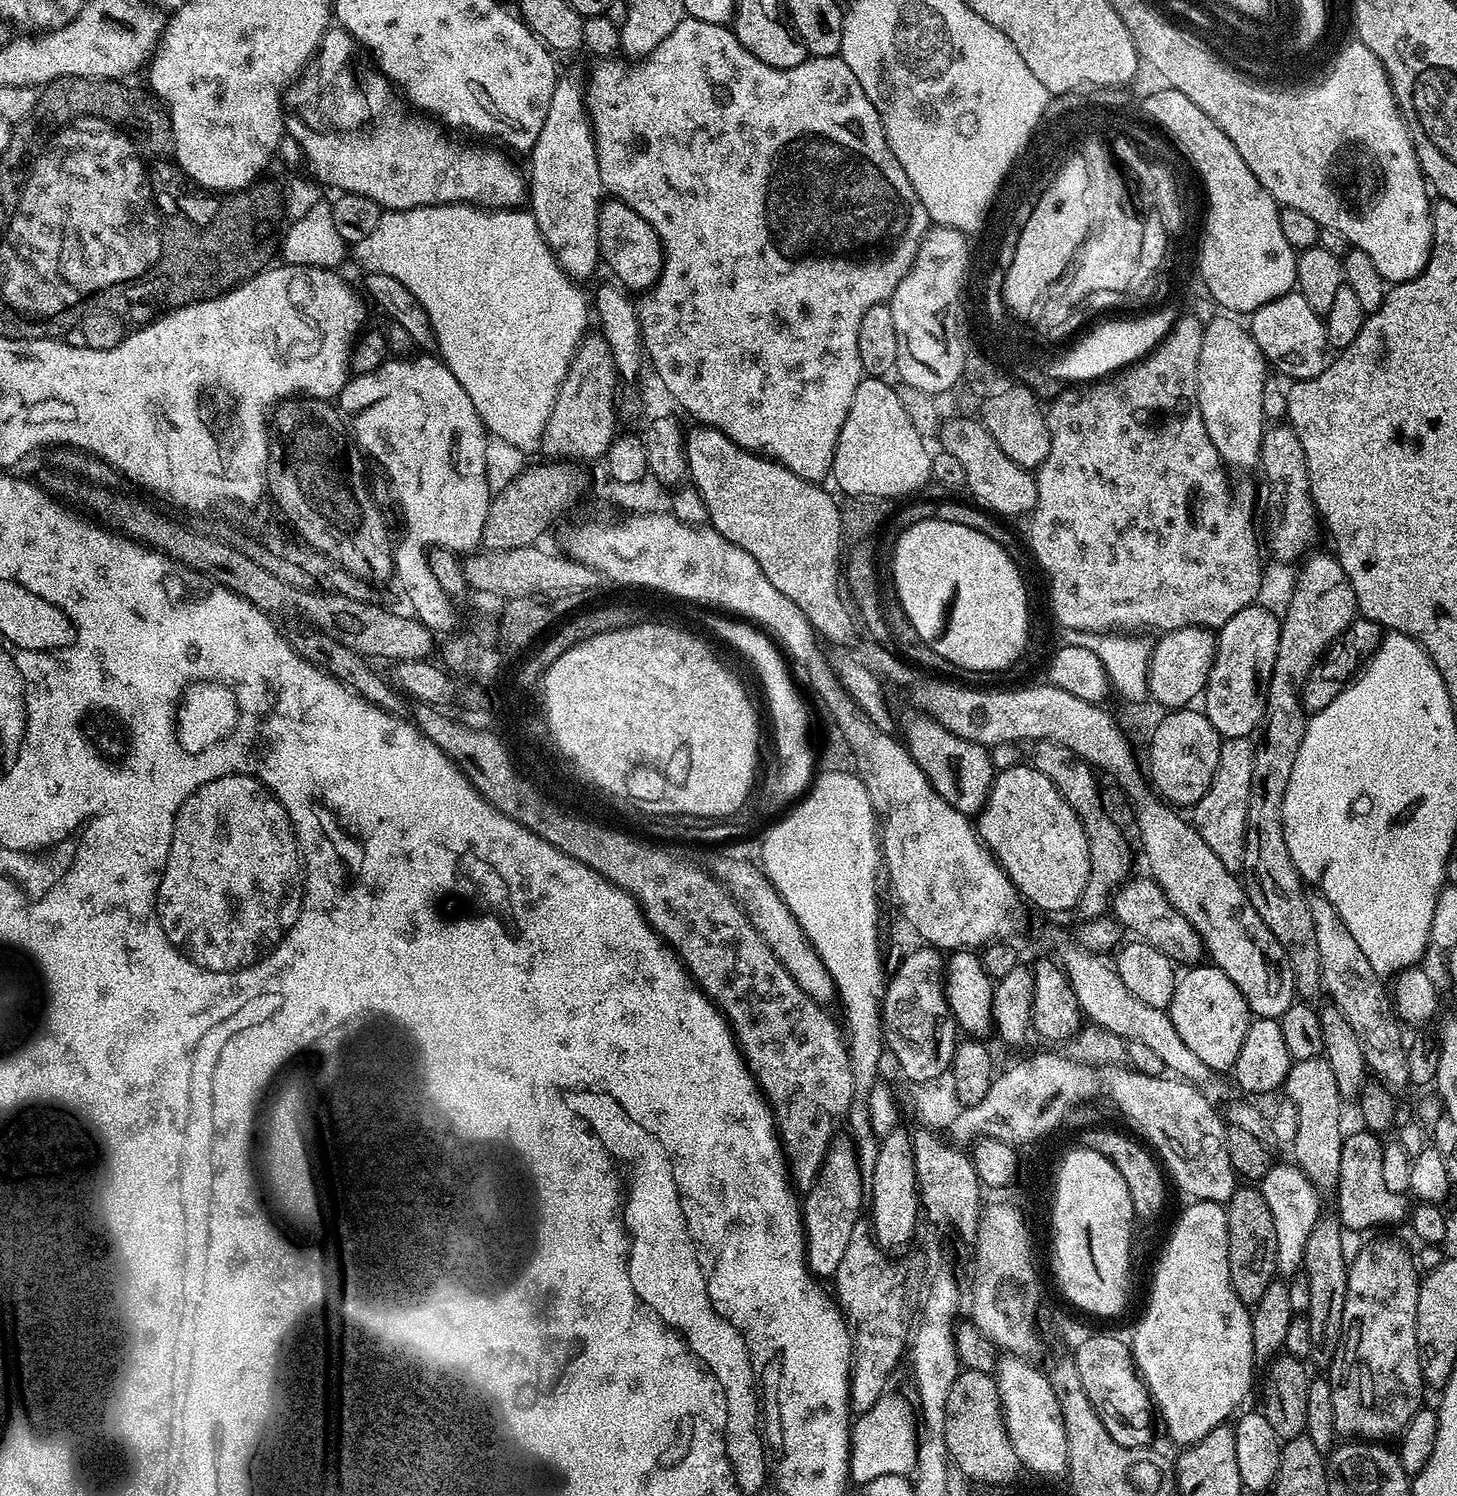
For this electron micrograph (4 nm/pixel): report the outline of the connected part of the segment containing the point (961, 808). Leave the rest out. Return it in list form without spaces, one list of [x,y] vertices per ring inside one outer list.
[[[911,711],[904,716],[904,747],[908,749],[922,774],[926,774],[930,786],[934,786],[934,790],[947,804],[969,818],[975,817],[984,809],[992,781],[996,779],[997,771],[992,765],[991,751],[983,744],[958,738],[958,734],[946,730],[946,726],[939,724],[927,712]]]

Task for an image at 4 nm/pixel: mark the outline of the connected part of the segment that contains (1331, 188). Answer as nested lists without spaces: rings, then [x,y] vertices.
[[[1352,38],[1348,45],[1341,47],[1334,58],[1334,66],[1330,66],[1327,77],[1318,85],[1300,89],[1288,89],[1285,86],[1273,86],[1266,83],[1266,94],[1262,98],[1266,106],[1268,120],[1276,122],[1276,140],[1278,140],[1278,150],[1276,150],[1276,160],[1272,158],[1272,164],[1266,164],[1266,170],[1260,170],[1258,182],[1275,199],[1277,204],[1302,210],[1302,214],[1310,214],[1314,222],[1320,224],[1321,229],[1337,232],[1344,240],[1349,240],[1352,248],[1362,250],[1374,261],[1374,266],[1378,266],[1378,274],[1389,285],[1401,284],[1407,280],[1412,280],[1426,266],[1428,255],[1432,252],[1432,204],[1428,200],[1429,185],[1426,183],[1424,172],[1420,169],[1420,159],[1416,156],[1416,147],[1412,141],[1412,131],[1408,129],[1408,124],[1404,121],[1404,116],[1400,113],[1400,108],[1396,105],[1396,95],[1392,93],[1392,87],[1388,81],[1388,75],[1384,69],[1384,64],[1378,62],[1375,54],[1359,38]]]

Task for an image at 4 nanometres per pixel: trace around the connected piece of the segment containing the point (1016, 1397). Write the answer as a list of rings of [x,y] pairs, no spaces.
[[[1004,1354],[996,1361],[994,1379],[1004,1411],[1004,1425],[1025,1469],[1040,1476],[1061,1476],[1068,1471],[1068,1447],[1066,1426],[1062,1422],[1062,1410],[1052,1389],[1052,1381],[1035,1368],[1025,1357]]]

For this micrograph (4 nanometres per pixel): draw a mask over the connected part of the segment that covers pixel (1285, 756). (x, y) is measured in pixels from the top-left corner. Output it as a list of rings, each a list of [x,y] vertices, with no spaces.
[[[1313,551],[1299,565],[1294,598],[1290,598],[1290,610],[1286,610],[1282,618],[1264,719],[1260,721],[1254,740],[1254,778],[1250,782],[1248,833],[1244,839],[1244,868],[1252,871],[1252,880],[1260,891],[1249,891],[1248,897],[1262,922],[1270,926],[1270,934],[1274,934],[1286,950],[1292,972],[1296,975],[1296,991],[1304,998],[1312,998],[1308,996],[1316,991],[1319,993],[1322,988],[1318,938],[1314,938],[1314,918],[1310,918],[1305,885],[1290,858],[1290,850],[1286,848],[1282,802],[1294,770],[1294,758],[1298,758],[1298,746],[1302,746],[1302,738],[1308,729],[1309,717],[1300,701],[1302,686],[1330,642],[1343,634],[1358,616],[1356,595],[1350,586],[1350,578],[1346,578],[1346,570],[1342,570],[1339,559],[1331,551],[1320,551]]]

